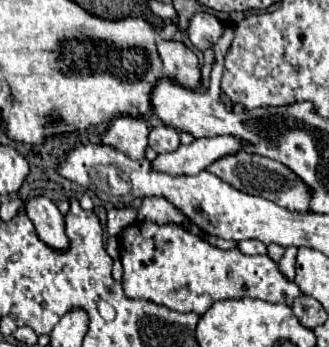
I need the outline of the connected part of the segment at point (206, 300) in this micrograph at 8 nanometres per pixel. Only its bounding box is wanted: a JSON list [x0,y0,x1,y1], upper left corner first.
[120,220,300,314]

